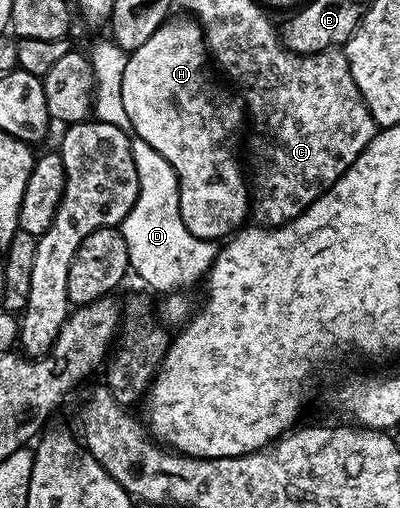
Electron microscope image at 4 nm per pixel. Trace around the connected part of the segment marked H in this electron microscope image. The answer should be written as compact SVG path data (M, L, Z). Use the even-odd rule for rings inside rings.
M174 19L164 21L161 28L153 31L153 35L149 35L149 39L145 39L145 43L141 43L141 47L128 52L125 75L121 79L121 103L125 103L125 115L129 115L130 132L141 138L145 143L149 143L149 147L153 147L153 151L157 151L157 155L161 155L173 167L173 171L179 180L179 210L185 227L189 227L191 234L201 238L202 241L218 242L219 237L223 237L222 239L230 238L246 222L243 220L249 217L249 185L245 180L244 166L243 169L239 166L239 157L235 154L235 144L239 141L239 132L243 129L243 121L245 125L245 106L230 88L227 88L228 90L222 89L211 78L211 73L207 70L209 54L203 39L203 29L194 20L183 20L187 21L174 21Z

